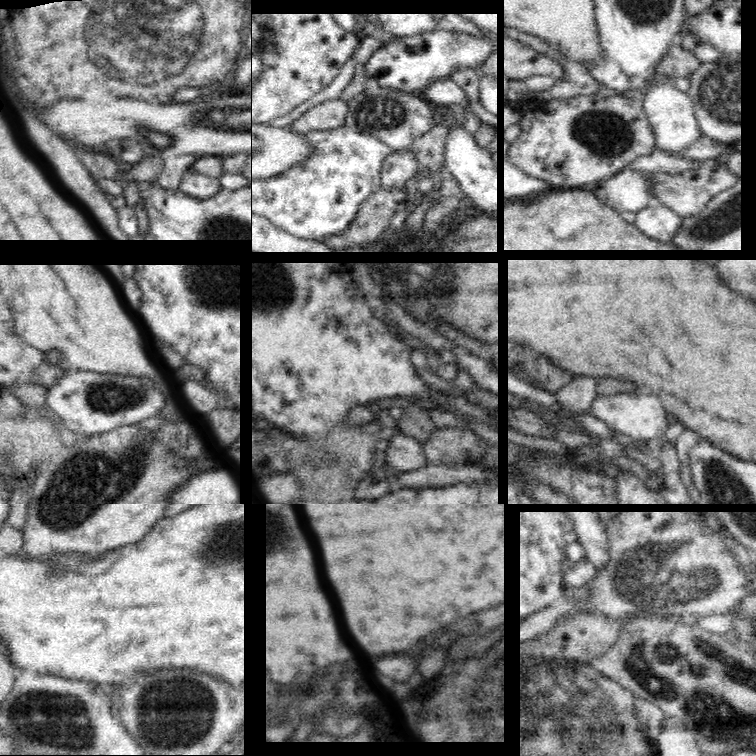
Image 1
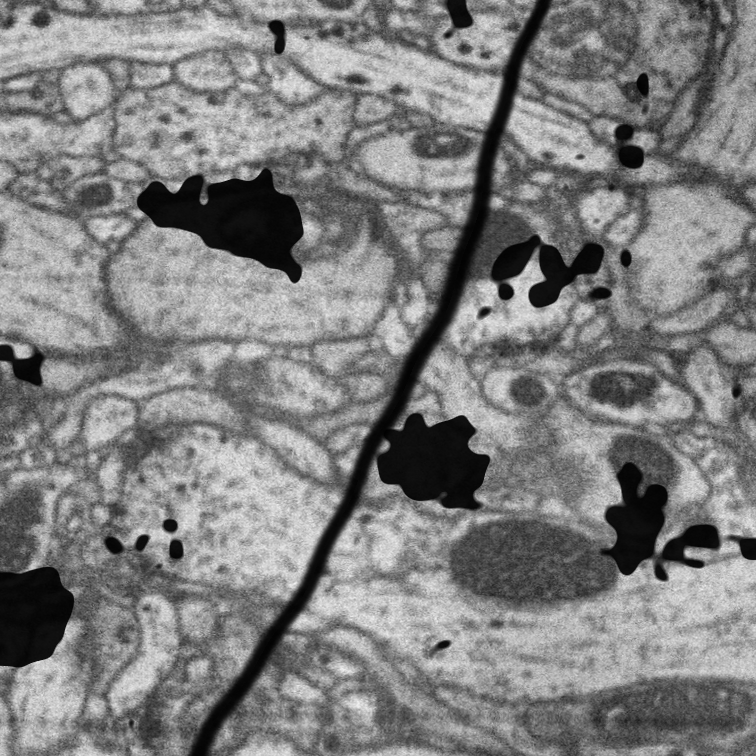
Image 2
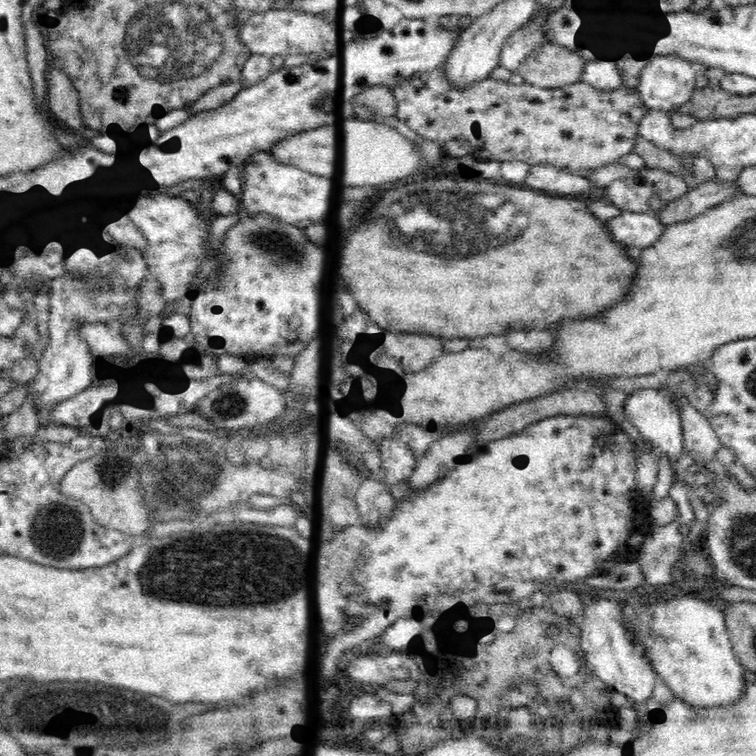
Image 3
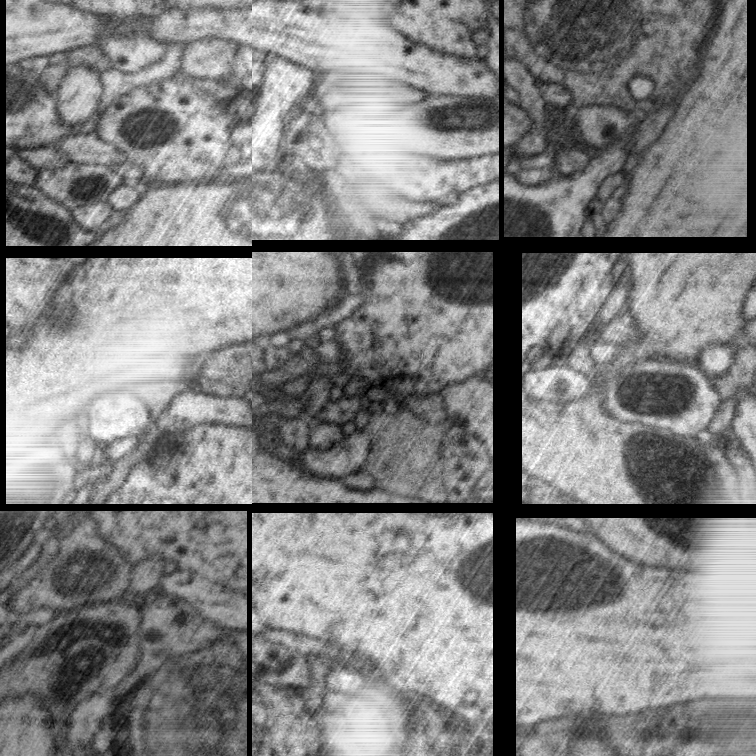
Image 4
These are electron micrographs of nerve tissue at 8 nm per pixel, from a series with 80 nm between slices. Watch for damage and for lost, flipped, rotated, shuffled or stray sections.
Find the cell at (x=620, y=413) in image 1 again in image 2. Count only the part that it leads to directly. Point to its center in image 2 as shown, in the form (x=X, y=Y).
(x=106, y=418)

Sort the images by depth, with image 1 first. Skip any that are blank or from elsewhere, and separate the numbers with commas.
1, 4, 2, 3

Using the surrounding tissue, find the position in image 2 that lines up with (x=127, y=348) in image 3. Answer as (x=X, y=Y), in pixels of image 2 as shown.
(x=636, y=343)

